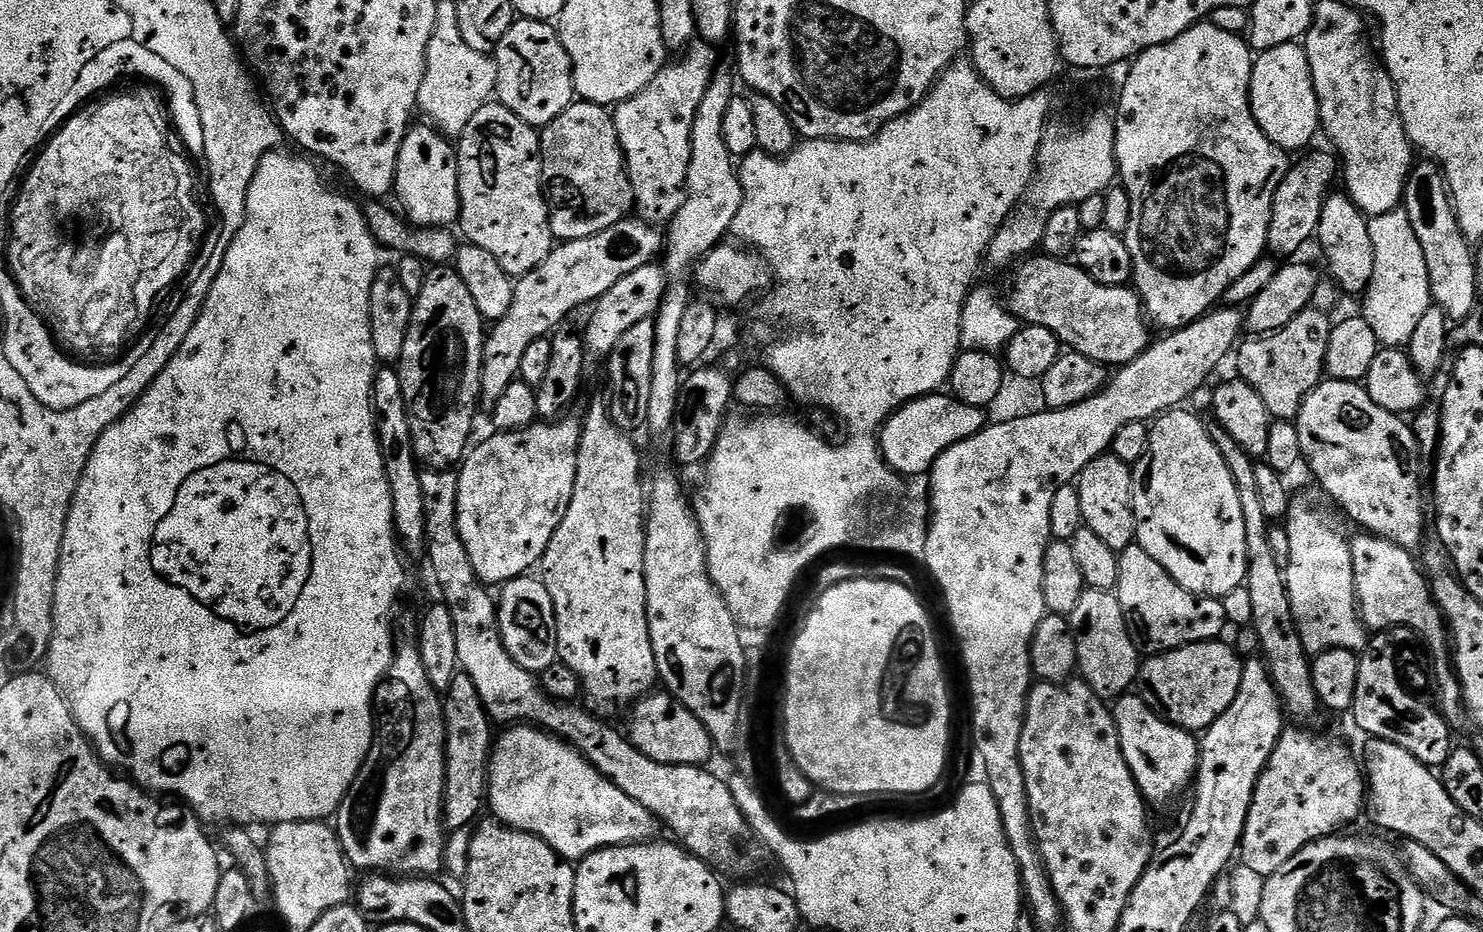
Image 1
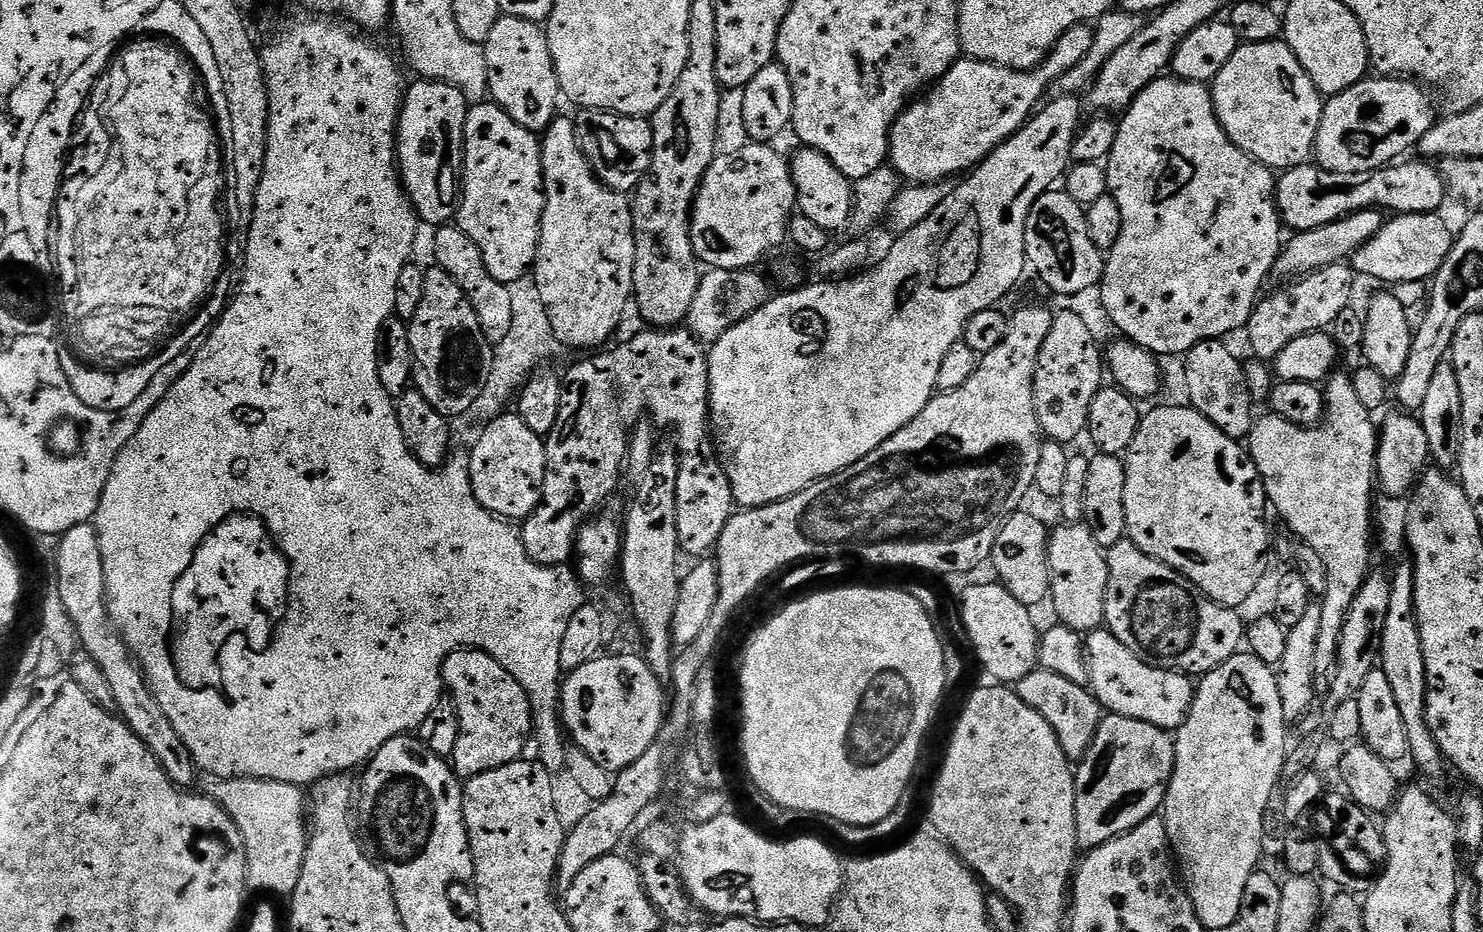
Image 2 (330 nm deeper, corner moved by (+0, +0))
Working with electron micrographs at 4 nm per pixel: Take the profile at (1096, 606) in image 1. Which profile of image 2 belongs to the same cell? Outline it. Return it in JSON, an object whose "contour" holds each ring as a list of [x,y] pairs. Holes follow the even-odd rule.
{"contour":[[[1061,523],[1061,528],[1048,537],[1048,561],[1052,575],[1050,605],[1056,611],[1055,619],[1061,624],[1070,626],[1081,634],[1095,632],[1104,624],[1104,607],[1106,606],[1106,586],[1108,585],[1108,557],[1105,549],[1094,542],[1094,534],[1090,534],[1087,524]]]}

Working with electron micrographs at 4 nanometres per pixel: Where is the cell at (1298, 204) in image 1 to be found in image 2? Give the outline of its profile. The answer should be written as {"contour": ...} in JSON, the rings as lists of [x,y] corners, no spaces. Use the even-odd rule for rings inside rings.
{"contour":[[[1365,78],[1342,90],[1337,96],[1327,97],[1314,149],[1315,163],[1325,172],[1365,177],[1369,172],[1399,161],[1403,152],[1411,148],[1413,151],[1419,145],[1422,134],[1426,134],[1426,130],[1436,123],[1438,113],[1432,109],[1432,100],[1427,96],[1429,93],[1417,81],[1411,78],[1372,79]]]}

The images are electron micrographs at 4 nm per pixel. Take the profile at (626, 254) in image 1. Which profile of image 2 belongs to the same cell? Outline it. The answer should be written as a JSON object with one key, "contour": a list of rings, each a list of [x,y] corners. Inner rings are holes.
{"contour":[[[755,142],[745,143],[745,148],[740,148],[737,152],[728,152],[725,154],[717,154],[712,159],[711,166],[706,170],[706,174],[700,183],[700,189],[696,191],[696,200],[692,204],[692,245],[696,251],[696,259],[701,265],[707,266],[709,269],[721,268],[722,270],[738,271],[740,269],[751,269],[756,266],[763,256],[768,256],[783,240],[789,239],[788,223],[792,221],[794,213],[797,211],[796,206],[796,187],[792,181],[792,169],[789,161],[784,160],[784,156],[780,152],[775,152],[771,143],[758,144]]]}

